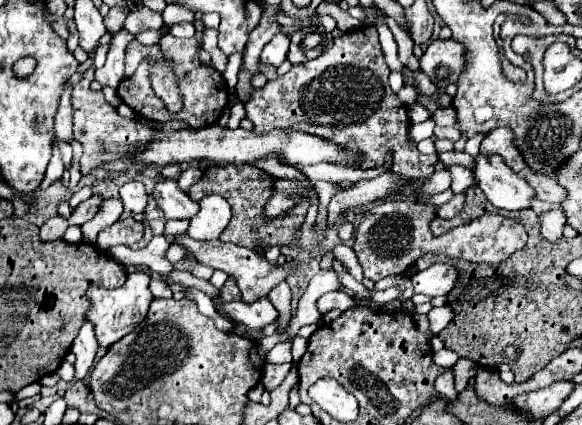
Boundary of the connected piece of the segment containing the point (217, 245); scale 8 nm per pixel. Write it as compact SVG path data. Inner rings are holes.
M179 234L175 240L175 244L183 246L187 250L187 256L191 254L199 264L223 270L225 274L229 274L231 278L235 278L239 290L241 290L241 300L251 304L259 298L263 298L273 286L277 286L281 280L285 280L285 276L295 268L295 262L285 262L283 266L277 264L269 264L263 256L255 254L255 250L251 248L241 248L235 244L225 244L221 240L211 240L211 242L197 242L193 238L189 238L187 234Z

